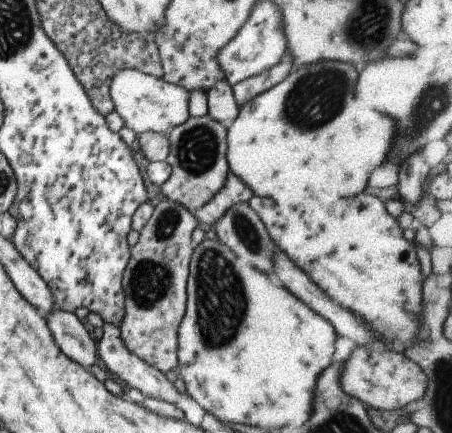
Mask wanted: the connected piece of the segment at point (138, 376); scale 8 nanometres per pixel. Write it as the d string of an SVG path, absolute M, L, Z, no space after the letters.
M103 323L101 338L97 342L97 356L103 362L103 366L112 374L115 374L119 380L123 380L130 388L139 390L144 397L151 397L173 404L183 397L184 393L177 392L173 383L169 382L162 372L159 372L154 366L147 364L144 360L137 358L135 354L129 352L121 340L119 327Z

